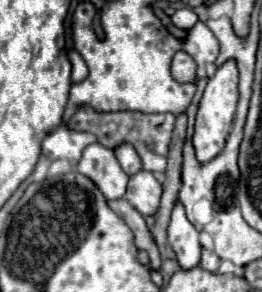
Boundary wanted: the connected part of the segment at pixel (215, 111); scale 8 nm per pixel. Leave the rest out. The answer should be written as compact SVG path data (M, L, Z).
M227 60L227 64L223 64L221 68L217 68L215 76L209 78L203 98L199 102L199 110L197 110L197 118L195 118L195 130L193 130L193 148L195 148L195 156L199 160L199 164L207 164L209 160L213 160L225 144L225 138L231 130L231 122L235 116L235 108L237 108L237 68L235 68L235 60Z

